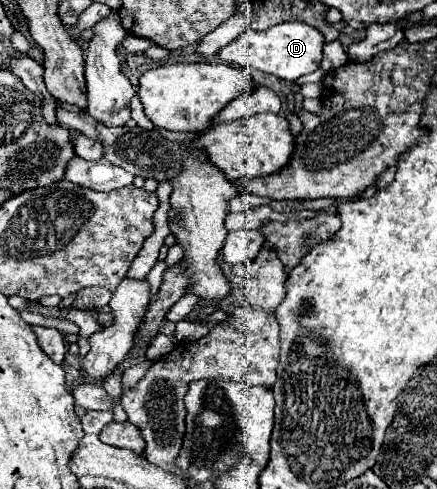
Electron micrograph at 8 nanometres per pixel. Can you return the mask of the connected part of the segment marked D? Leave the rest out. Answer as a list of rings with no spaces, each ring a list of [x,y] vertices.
[[[280,22],[268,30],[246,30],[236,36],[230,44],[218,50],[218,56],[226,62],[242,64],[246,68],[256,68],[274,74],[282,80],[296,82],[300,76],[314,72],[322,60],[324,34],[304,22]]]

